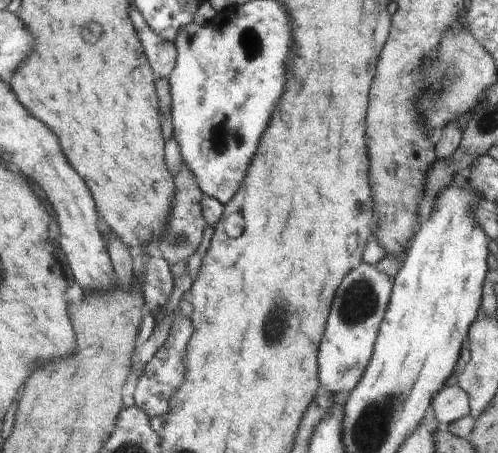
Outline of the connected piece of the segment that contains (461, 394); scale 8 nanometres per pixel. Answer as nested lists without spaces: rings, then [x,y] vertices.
[[[457,385],[442,390],[433,398],[431,409],[435,419],[448,424],[457,422],[469,416],[469,397],[462,388]]]

